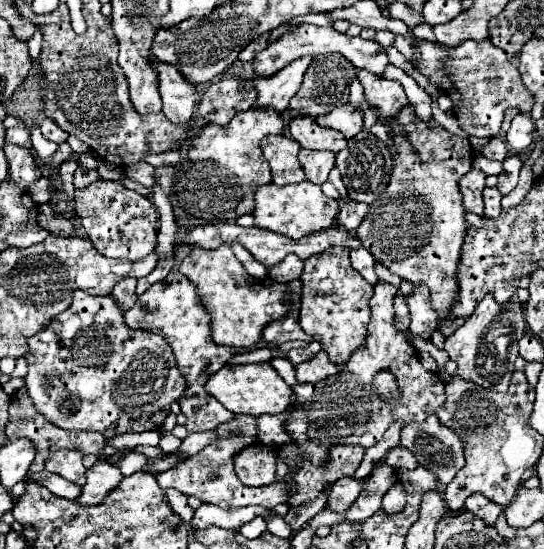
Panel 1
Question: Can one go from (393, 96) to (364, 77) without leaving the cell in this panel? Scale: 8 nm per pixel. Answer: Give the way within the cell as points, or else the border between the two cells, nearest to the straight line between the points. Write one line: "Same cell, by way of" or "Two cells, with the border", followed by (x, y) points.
Same cell, by way of (375, 93)

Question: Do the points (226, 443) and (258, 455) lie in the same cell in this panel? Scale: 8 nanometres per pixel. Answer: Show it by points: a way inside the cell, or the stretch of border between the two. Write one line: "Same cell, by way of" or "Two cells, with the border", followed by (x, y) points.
Two cells, with the border (258, 443), (240, 449), (234, 455), (235, 474), (239, 477), (240, 483), (248, 487), (270, 486), (277, 480)

